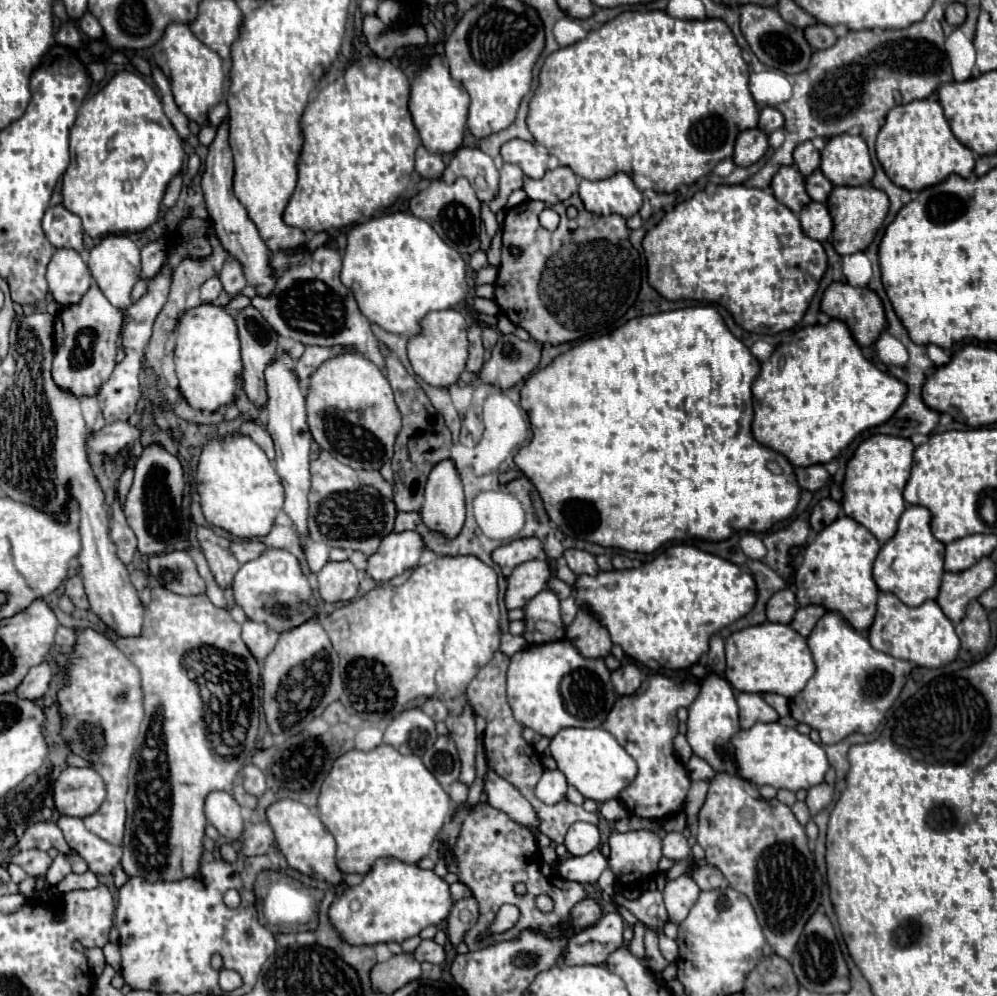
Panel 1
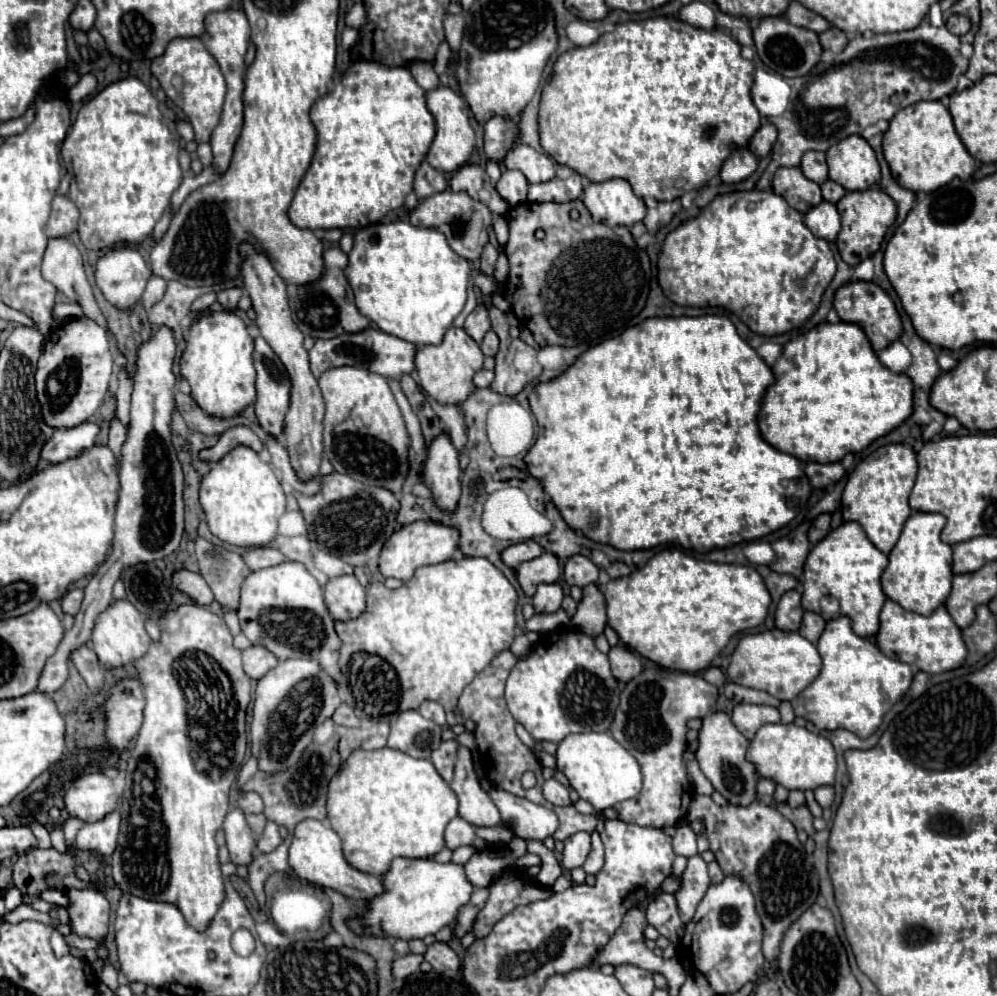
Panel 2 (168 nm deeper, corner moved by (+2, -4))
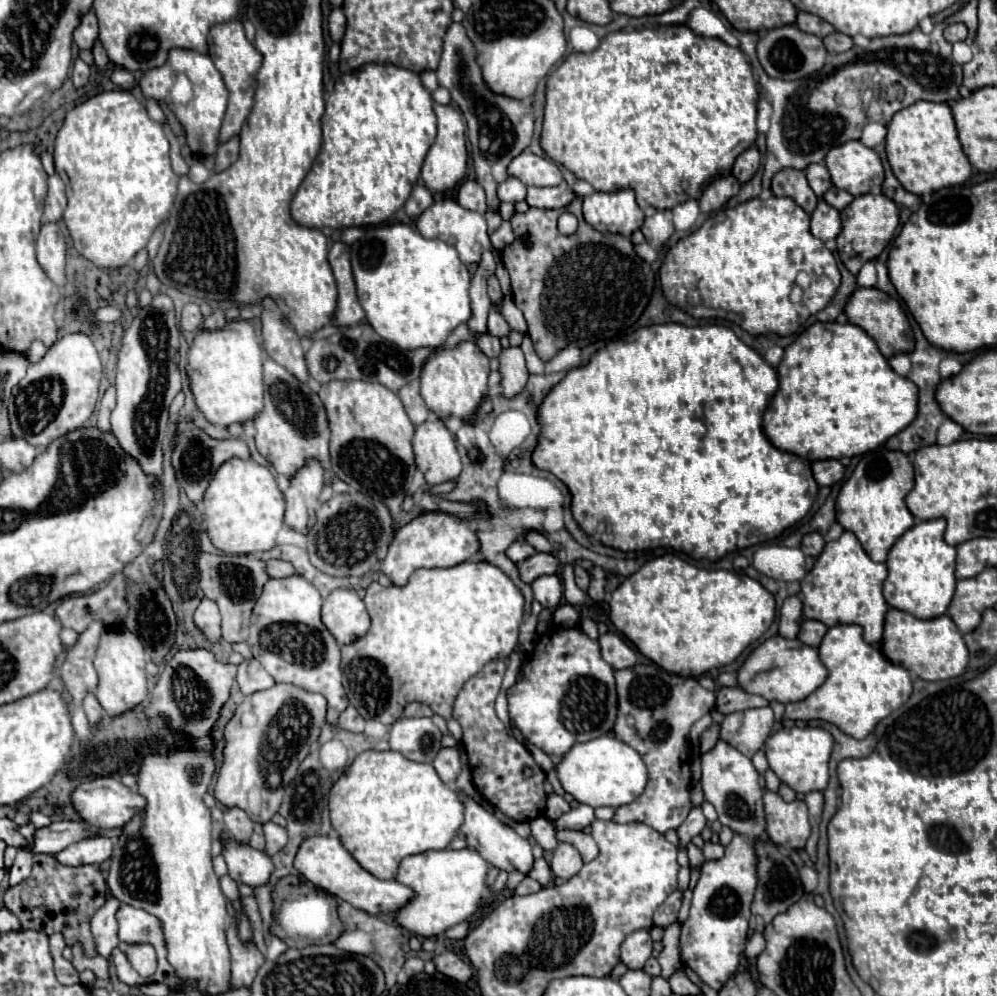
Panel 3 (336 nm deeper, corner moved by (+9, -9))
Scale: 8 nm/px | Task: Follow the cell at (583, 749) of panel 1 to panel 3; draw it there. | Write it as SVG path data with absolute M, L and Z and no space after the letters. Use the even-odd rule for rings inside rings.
M611 734L583 742L583 744L577 742L577 746L573 746L561 758L555 770L563 790L569 792L579 804L587 804L593 808L599 808L599 806L617 808L617 806L629 804L643 792L647 782L647 768L641 756L625 742L615 740Z

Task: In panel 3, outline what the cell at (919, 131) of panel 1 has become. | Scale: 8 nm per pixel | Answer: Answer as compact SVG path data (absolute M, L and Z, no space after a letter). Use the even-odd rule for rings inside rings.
M921 100L899 110L887 124L885 150L895 178L911 194L937 192L947 186L963 184L971 176L971 164L961 150L953 114L947 104Z

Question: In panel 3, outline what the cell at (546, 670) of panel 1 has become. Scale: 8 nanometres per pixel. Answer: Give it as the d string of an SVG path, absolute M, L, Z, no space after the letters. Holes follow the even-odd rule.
M553 628L539 636L539 642L523 666L523 678L507 690L509 720L527 738L527 742L541 748L545 754L563 756L575 742L587 742L611 732L617 714L617 692L613 668L601 658L599 644L591 640L581 628Z

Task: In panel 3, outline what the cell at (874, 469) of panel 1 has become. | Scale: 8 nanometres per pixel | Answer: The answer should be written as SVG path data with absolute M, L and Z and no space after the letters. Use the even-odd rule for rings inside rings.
M897 450L865 454L851 478L841 486L837 496L837 522L853 532L873 562L885 562L895 540L915 524L905 506L905 494L913 488L913 466L909 458Z

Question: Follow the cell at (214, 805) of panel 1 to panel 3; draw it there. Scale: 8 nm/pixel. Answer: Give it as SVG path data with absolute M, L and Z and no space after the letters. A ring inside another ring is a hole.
M233 836L223 838L223 858L229 866L229 876L247 886L267 884L273 872L273 862L265 852L237 842Z

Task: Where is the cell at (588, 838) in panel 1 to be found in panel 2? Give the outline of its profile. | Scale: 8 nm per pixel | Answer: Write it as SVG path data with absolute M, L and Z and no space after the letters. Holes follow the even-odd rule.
M576 833L564 841L564 853L562 853L562 867L572 871L576 867L582 867L586 857L590 853L590 833Z

